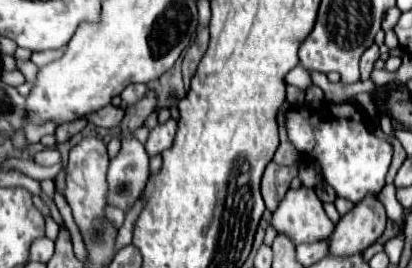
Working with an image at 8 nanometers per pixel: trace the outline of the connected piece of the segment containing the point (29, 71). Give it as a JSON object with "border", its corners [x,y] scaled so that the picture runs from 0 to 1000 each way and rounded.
{"border":[[[39,224],[39,243],[61,287],[58,317],[49,317],[49,325],[44,325],[44,340],[49,340],[53,354],[68,354],[68,347],[78,340],[92,254],[75,224]]]}

